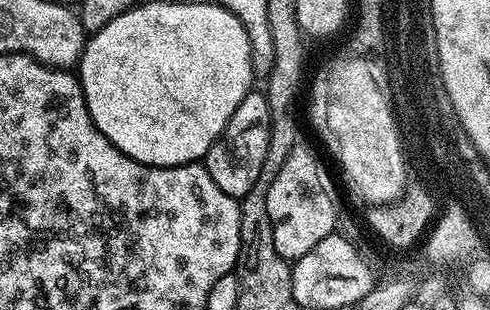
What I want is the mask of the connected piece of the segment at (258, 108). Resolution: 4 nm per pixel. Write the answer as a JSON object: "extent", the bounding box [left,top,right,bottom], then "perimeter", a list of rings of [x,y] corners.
{"extent":[203,92,269,199],"perimeter":[[[251,92],[243,96],[239,108],[225,125],[225,131],[215,140],[215,144],[205,153],[203,165],[205,171],[227,192],[227,196],[241,199],[259,180],[259,168],[263,168],[263,156],[267,156],[269,143],[269,110],[264,93]]]}

